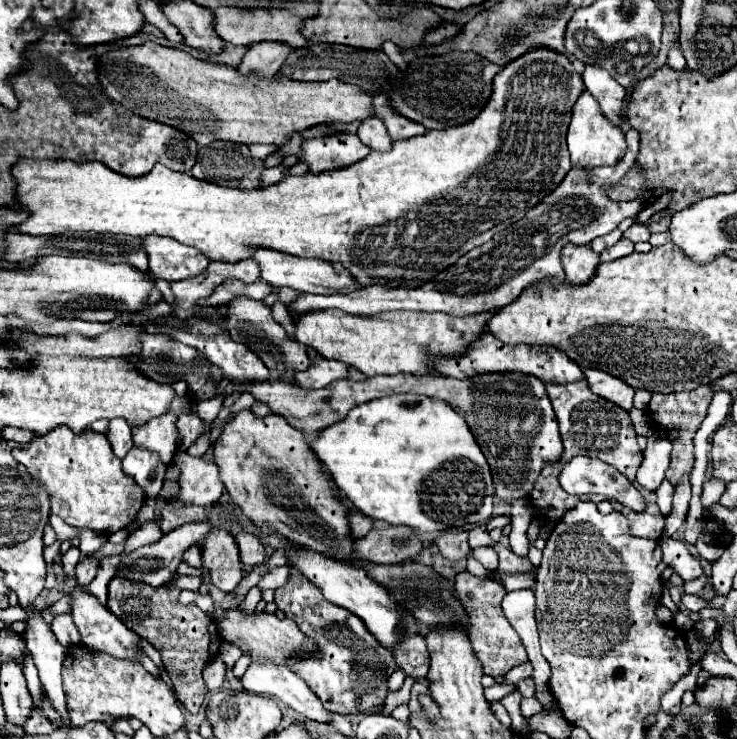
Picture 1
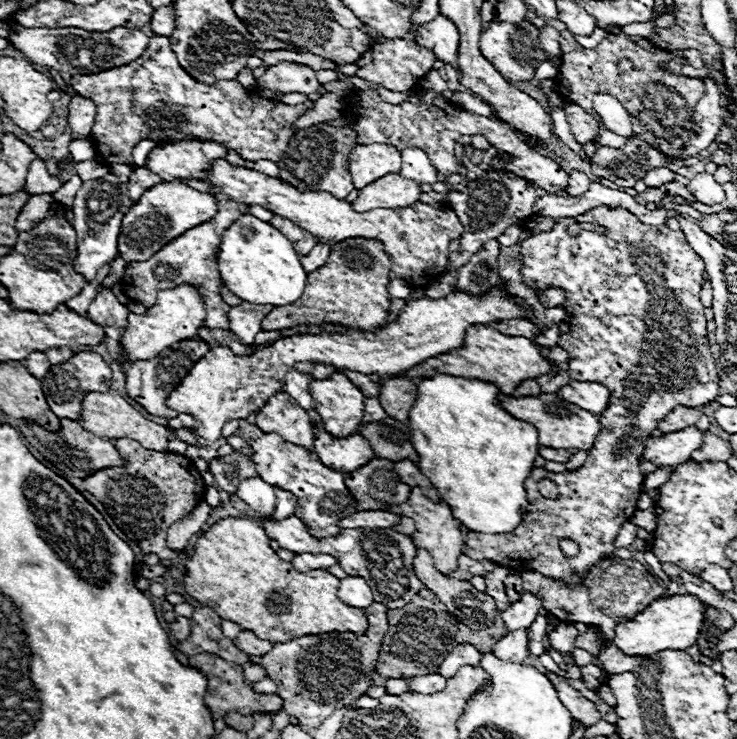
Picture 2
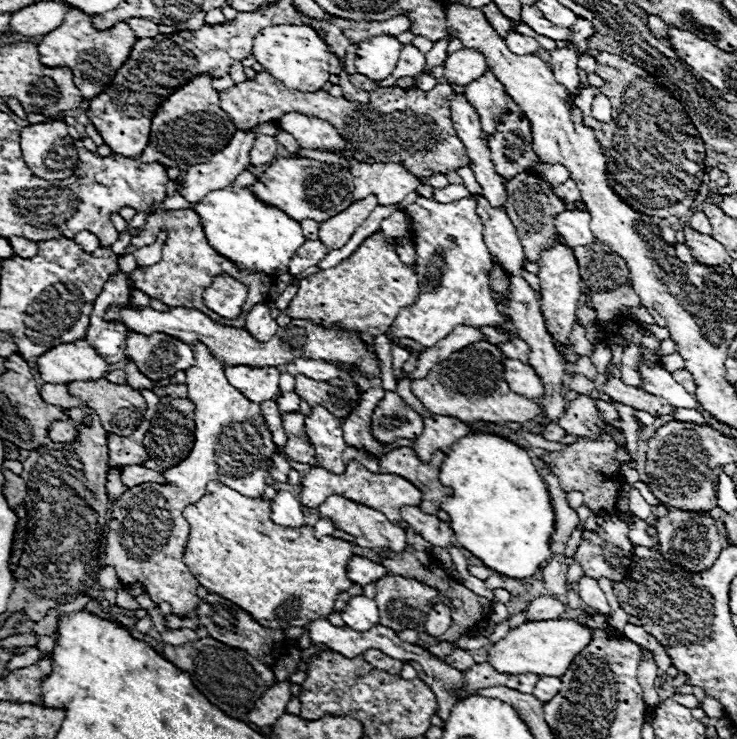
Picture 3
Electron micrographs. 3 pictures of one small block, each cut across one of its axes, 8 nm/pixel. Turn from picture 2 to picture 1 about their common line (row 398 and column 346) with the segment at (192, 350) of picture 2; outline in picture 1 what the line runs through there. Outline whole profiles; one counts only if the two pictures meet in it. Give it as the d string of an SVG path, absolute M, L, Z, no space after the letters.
M338 134L330 138L306 140L302 144L304 162L310 166L314 174L332 172L342 166L350 166L368 156L370 148L360 142L358 136Z

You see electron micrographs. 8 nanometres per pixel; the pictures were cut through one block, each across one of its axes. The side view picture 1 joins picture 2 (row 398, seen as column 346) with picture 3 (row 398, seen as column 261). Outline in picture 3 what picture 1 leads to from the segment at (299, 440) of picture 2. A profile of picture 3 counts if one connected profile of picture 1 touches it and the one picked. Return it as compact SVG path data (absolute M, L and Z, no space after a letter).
M224 366L224 374L236 390L242 390L242 394L246 394L246 398L256 404L276 398L278 394L280 372L276 367Z

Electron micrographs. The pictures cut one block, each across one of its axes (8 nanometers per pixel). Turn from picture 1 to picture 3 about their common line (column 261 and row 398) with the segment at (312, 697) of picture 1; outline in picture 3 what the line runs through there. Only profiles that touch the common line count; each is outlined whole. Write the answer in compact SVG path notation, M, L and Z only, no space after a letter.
M638 362L638 374L642 378L642 388L648 394L660 396L666 402L670 402L670 406L674 408L688 408L688 410L696 410L698 402L694 398L694 394L686 392L668 370L664 370L660 364L648 364L648 362Z

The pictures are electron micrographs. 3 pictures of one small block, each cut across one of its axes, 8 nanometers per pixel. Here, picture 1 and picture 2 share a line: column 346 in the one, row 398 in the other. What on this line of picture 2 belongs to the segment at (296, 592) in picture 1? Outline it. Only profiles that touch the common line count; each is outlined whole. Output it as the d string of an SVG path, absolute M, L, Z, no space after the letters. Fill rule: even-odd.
M598 206L594 210L588 210L586 214L580 214L574 218L576 222L592 222L592 224L600 224L604 226L608 232L606 234L598 234L598 232L582 232L580 236L572 238L568 234L568 222L572 224L572 218L562 218L558 220L558 224L554 226L554 230L550 232L540 232L540 234L534 234L530 236L528 240L524 240L520 244L520 252L524 256L522 260L522 276L526 280L526 284L530 286L536 286L536 288L554 288L554 286L560 286L564 288L566 292L566 300L564 300L564 308L568 312L568 318L564 320L564 324L560 324L560 346L566 348L566 352L570 354L570 362L568 362L568 374L572 380L592 380L592 382L600 382L604 384L608 390L612 390L610 394L610 402L608 402L608 408L600 414L600 422L602 422L602 432L598 434L594 446L588 450L588 458L584 462L582 468L574 470L574 472L562 472L562 474L554 474L554 472L548 472L544 468L532 468L530 472L530 478L526 478L526 496L530 500L530 506L526 508L526 514L522 516L522 524L518 524L514 528L514 532L508 532L508 534L482 534L482 532L470 532L466 542L464 542L464 554L474 558L474 560L492 560L500 566L510 566L514 570L536 570L544 576L552 576L552 578L560 578L564 582L568 582L570 586L574 586L578 580L578 576L572 576L572 572L586 572L588 566L594 566L598 564L600 560L604 558L610 558L612 556L612 550L614 550L614 544L612 540L618 536L618 530L620 526L630 520L630 516L636 512L636 502L640 498L640 486L642 486L642 472L640 472L640 460L638 456L642 454L644 450L644 442L652 436L652 430L658 428L658 422L670 412L674 410L678 404L680 406L688 406L688 408L698 408L698 406L704 406L712 400L716 400L716 396L720 394L720 388L718 388L718 370L716 370L716 364L714 364L714 358L712 358L712 350L710 350L710 344L708 344L708 332L706 332L706 316L704 316L704 306L698 298L700 294L700 284L702 284L702 272L704 272L704 262L702 258L690 248L690 244L686 242L686 236L682 230L670 230L668 226L660 224L660 226L646 226L642 222L638 222L638 218L626 210L618 210L618 208L608 208L608 206ZM542 478L548 478L552 480L558 488L560 488L560 498L558 500L548 500L548 498L542 498L542 494L538 492L538 480ZM562 538L570 538L574 540L578 546L580 546L580 552L576 558L572 560L566 560L560 552L560 546L558 542Z

